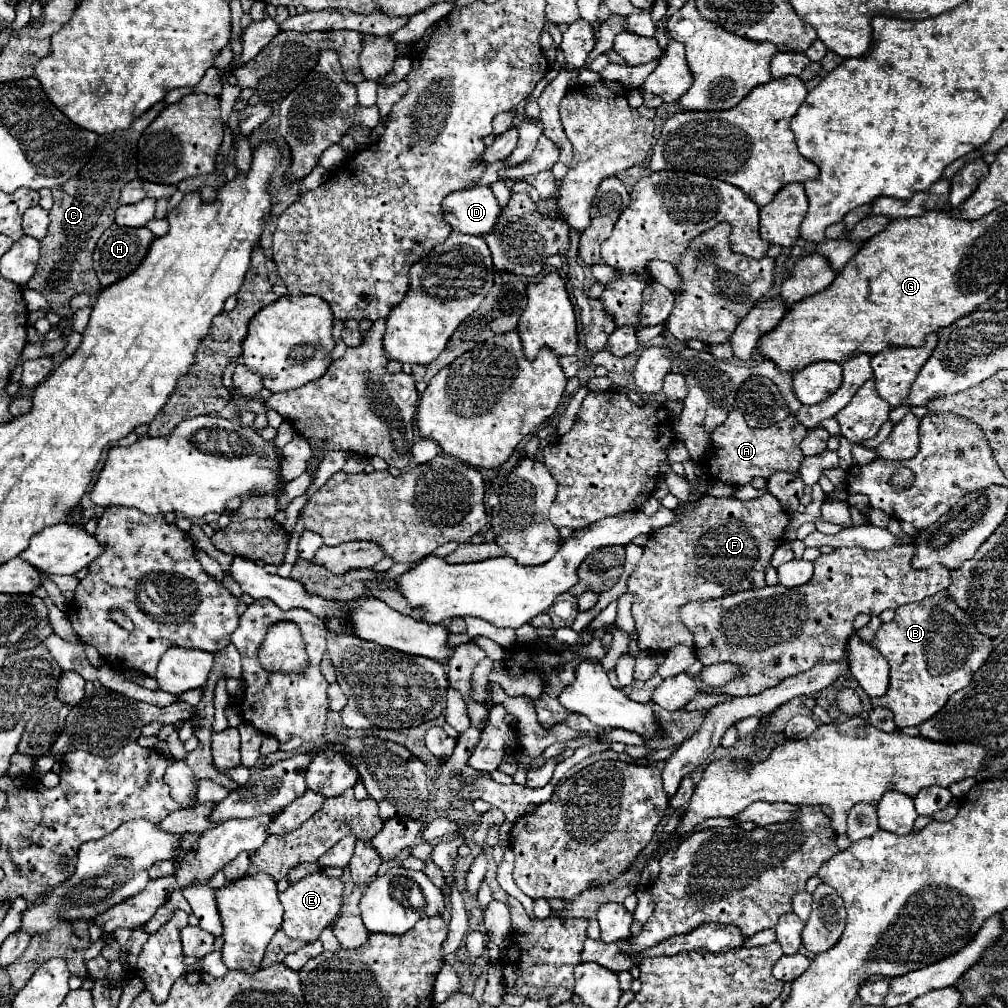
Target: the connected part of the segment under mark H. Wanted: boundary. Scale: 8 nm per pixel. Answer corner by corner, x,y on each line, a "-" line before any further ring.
113,223
107,231
103,231
93,253
93,267
101,285
107,287
129,275
137,263
143,261
151,239
153,233
147,227
129,229

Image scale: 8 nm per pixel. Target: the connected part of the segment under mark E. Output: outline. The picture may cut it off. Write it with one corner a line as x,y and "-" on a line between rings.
321,873
307,875
301,881
297,881
295,885
289,885
287,891
279,895
279,901
281,901
283,909
285,909
281,929
291,939
301,939
305,943
311,943
311,941
319,939
321,931
333,921
333,917
341,909
341,893
343,893
341,879
325,877

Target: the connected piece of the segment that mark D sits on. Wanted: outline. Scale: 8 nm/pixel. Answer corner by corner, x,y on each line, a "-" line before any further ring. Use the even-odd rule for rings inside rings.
471,187
447,195
443,213
455,231
467,235
489,235
501,215
501,205
491,187

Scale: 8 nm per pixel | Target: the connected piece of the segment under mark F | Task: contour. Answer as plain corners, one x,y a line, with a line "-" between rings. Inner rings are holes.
765,493
749,501
739,501
735,497
719,499
703,495
695,503
681,505
679,521
649,535
643,559
639,561
639,565
635,567
635,571
627,581
627,593
635,595
631,611
635,617
635,631
641,651
663,653
673,645
687,645
687,647
695,645
691,631
683,627
683,621
679,617
679,609
685,603
719,599
737,591
765,587
767,585
765,567
769,565
773,551
779,547
787,523
789,523
787,511
783,511
779,501
771,493

